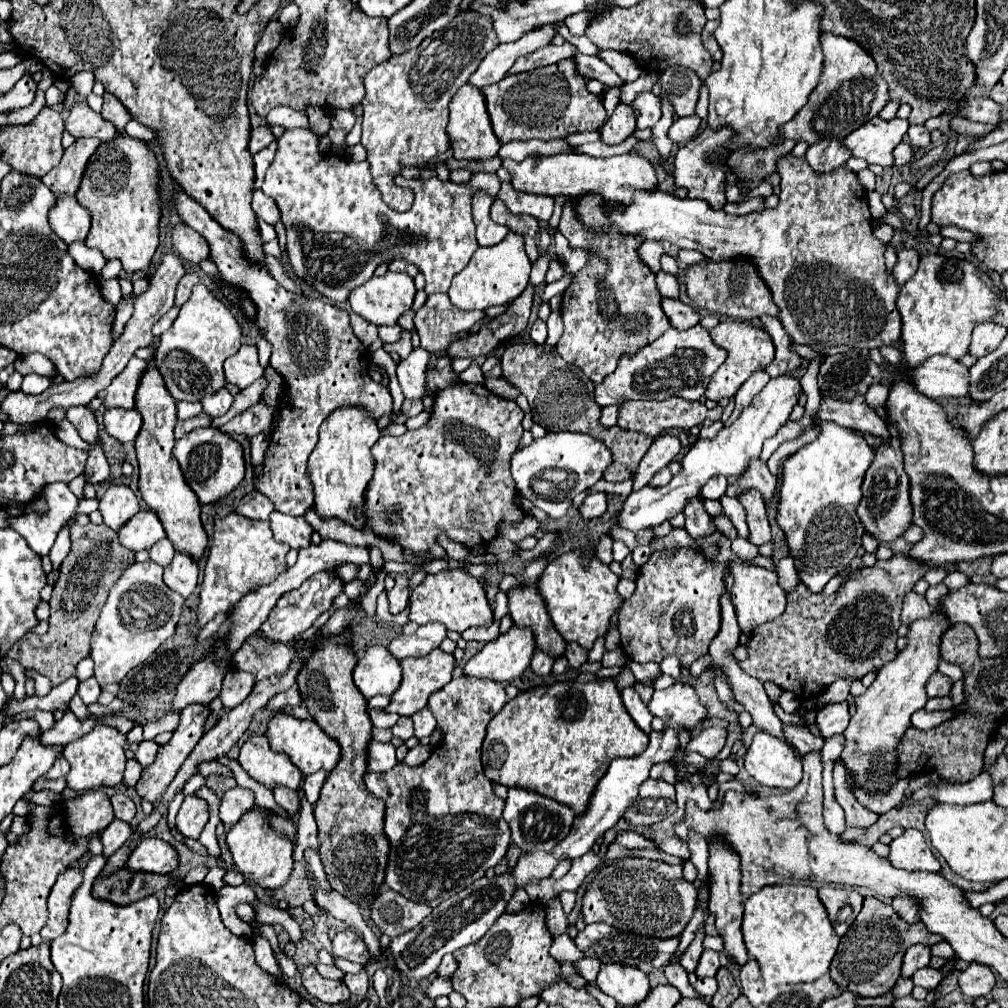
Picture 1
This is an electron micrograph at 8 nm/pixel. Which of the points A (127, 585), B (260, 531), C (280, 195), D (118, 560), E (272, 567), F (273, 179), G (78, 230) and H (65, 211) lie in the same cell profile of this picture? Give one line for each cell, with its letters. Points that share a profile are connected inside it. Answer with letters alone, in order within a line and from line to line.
A
B E
C F
D
G H

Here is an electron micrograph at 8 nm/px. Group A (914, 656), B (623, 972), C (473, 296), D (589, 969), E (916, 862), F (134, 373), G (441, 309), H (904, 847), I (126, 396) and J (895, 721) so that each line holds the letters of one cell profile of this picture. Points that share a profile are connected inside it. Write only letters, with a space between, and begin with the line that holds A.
A J
B
C
D
E H
F I
G

